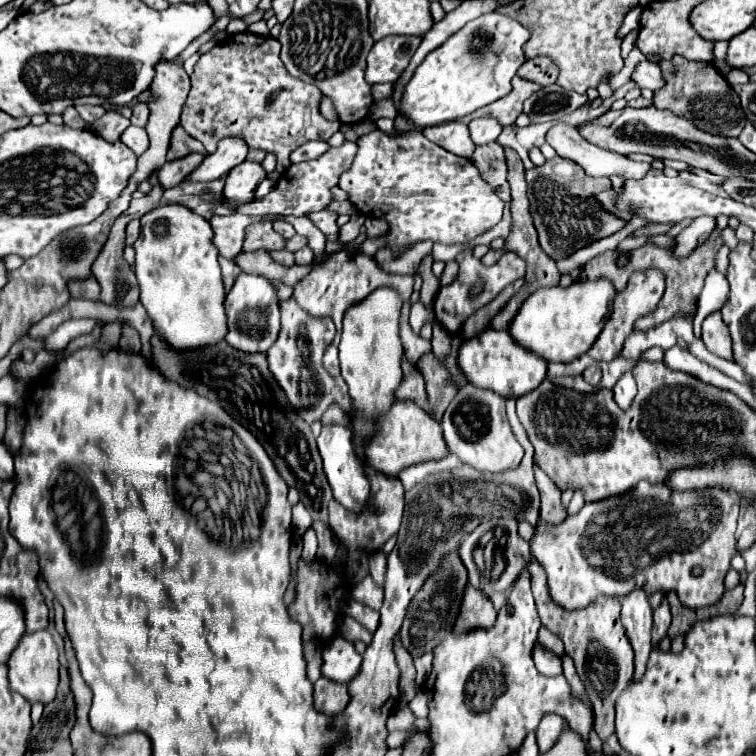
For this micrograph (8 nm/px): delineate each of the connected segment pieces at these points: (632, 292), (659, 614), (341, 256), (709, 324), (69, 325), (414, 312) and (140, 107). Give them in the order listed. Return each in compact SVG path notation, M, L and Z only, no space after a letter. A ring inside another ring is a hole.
M651 268L651 270L643 270L643 272L635 272L627 283L627 288L617 292L613 298L613 310L601 330L601 334L597 336L597 340L593 342L593 346L587 350L587 354L597 360L597 362L609 362L613 358L619 356L625 338L633 332L635 322L643 316L643 314L651 314L657 306L657 302L661 300L661 294L665 290L665 278L659 270Z
M667 598L653 610L653 644L657 644L661 638L667 636L667 628L671 624L671 610Z
M339 250L331 256L327 256L327 260L319 262L317 266L313 266L313 270L295 284L293 288L293 298L295 302L311 312L311 316L329 316L335 326L337 326L337 338L335 342L331 342L323 354L323 368L331 374L331 376L339 376L339 356L337 356L337 346L339 346L339 326L341 326L341 316L343 312L349 308L349 304L361 302L365 296L369 296L373 290L377 288L393 288L399 292L399 296L403 298L403 302L407 302L413 294L413 276L411 274L389 274L385 272L375 258L359 252L359 250Z
M713 312L703 320L701 338L703 338L709 352L713 352L721 358L733 360L733 356L731 356L731 336L727 332L727 326L723 324L721 312Z
M79 318L79 320L67 320L67 322L63 322L53 334L49 334L45 338L47 350L51 350L51 352L63 350L73 338L91 332L95 328L95 324L97 324L97 320L91 320L91 318Z
M421 302L411 306L409 324L414 333L419 334L425 322L433 322L434 315L430 313Z
M137 102L133 106L133 116L131 116L131 122L145 128L147 126L147 120L149 120L149 108L145 102Z

